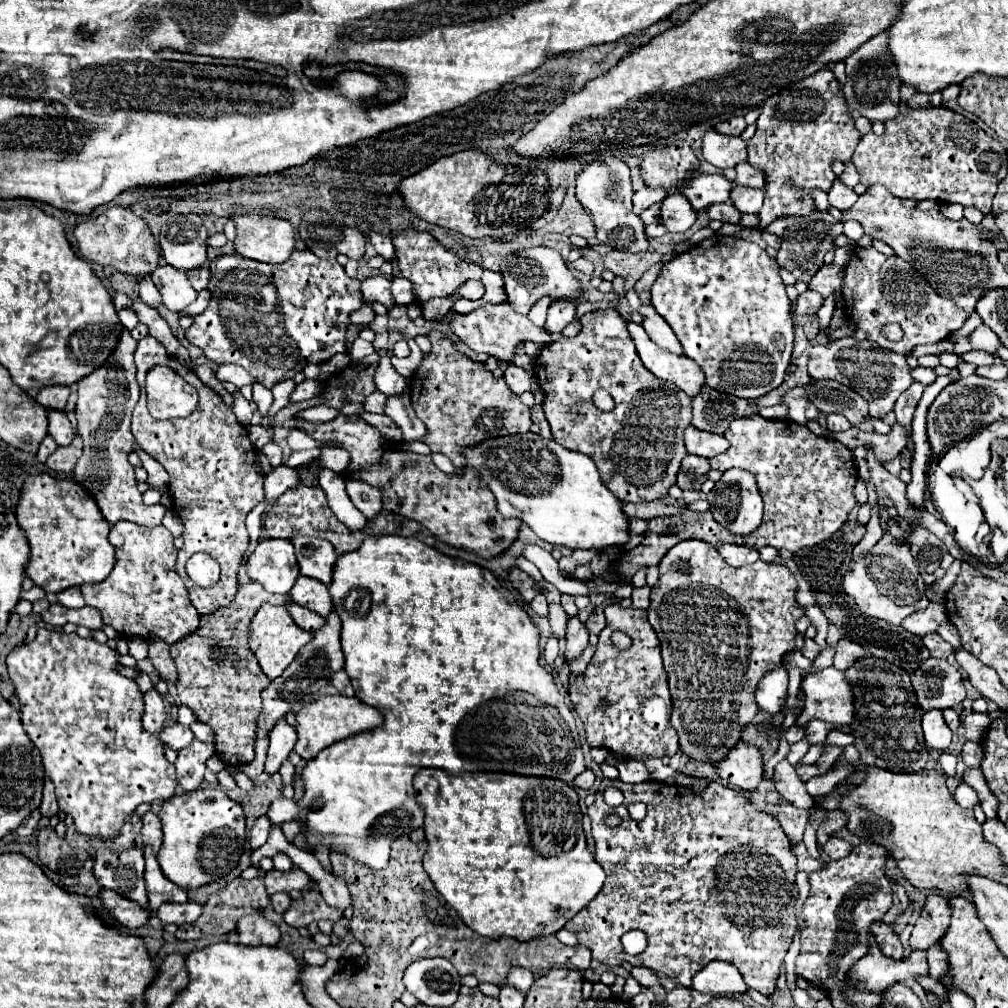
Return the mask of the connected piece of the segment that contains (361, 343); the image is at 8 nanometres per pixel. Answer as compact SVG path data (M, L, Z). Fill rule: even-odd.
M357 338L357 340L353 342L353 348L351 348L351 358L357 360L357 358L369 356L369 354L373 354L373 352L375 352L375 348L373 348L371 342L365 342L363 338Z

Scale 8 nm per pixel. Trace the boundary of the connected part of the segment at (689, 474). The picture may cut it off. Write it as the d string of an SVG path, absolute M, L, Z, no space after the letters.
M687 454L683 458L679 474L677 474L677 486L681 490L695 490L697 492L697 490L701 490L703 482L707 480L709 470L711 470L711 466L709 466L707 458Z

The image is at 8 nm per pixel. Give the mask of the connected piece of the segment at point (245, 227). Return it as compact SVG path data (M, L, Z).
M233 214L231 220L235 222L237 228L233 246L235 252L243 258L251 258L267 264L281 264L283 260L289 258L289 254L295 248L295 230L287 220L281 220L277 216L265 216L265 214Z

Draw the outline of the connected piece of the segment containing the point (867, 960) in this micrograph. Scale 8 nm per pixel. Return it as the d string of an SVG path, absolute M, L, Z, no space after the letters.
M871 936L871 952L851 968L849 982L853 982L861 990L881 992L891 984L925 974L929 974L926 951L913 950L907 958L891 960L881 954L875 938Z

